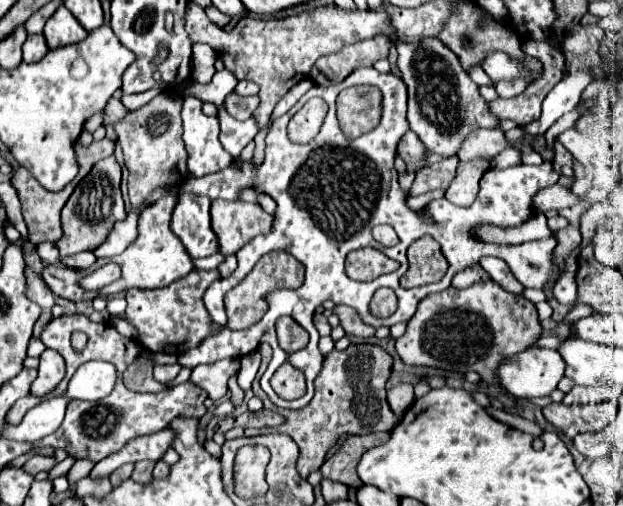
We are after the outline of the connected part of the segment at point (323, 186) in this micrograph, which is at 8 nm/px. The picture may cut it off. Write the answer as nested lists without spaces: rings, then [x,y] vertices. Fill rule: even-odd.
[[[358,67],[338,85],[330,85],[330,87],[314,85],[306,95],[300,97],[300,101],[286,115],[272,121],[270,131],[266,135],[266,157],[254,177],[254,183],[258,185],[258,189],[276,201],[272,229],[270,229],[270,233],[248,241],[236,253],[238,267],[230,277],[220,279],[218,283],[212,283],[206,289],[204,305],[210,313],[210,319],[218,325],[218,331],[212,337],[206,337],[198,347],[182,353],[178,357],[178,363],[182,367],[194,369],[196,365],[202,365],[202,363],[216,363],[220,359],[236,359],[236,357],[256,351],[260,343],[268,343],[274,349],[274,357],[270,361],[268,371],[264,373],[264,379],[260,381],[262,391],[278,407],[302,409],[314,395],[312,383],[314,383],[316,375],[320,373],[320,363],[324,357],[318,347],[321,336],[313,323],[316,307],[322,301],[332,299],[334,303],[350,305],[360,313],[362,323],[378,329],[378,327],[392,327],[396,323],[408,323],[414,317],[416,305],[420,299],[424,299],[428,293],[438,293],[438,291],[448,289],[452,277],[458,271],[468,267],[468,263],[478,263],[480,257],[484,257],[484,255],[494,255],[494,257],[504,259],[508,263],[510,271],[514,273],[514,277],[528,289],[544,289],[548,283],[556,283],[566,273],[566,263],[562,263],[562,265],[554,263],[554,249],[558,245],[554,235],[548,239],[538,239],[538,241],[530,241],[530,243],[522,243],[522,245],[486,245],[470,233],[470,229],[474,229],[478,223],[516,227],[516,225],[522,225],[524,221],[528,221],[532,215],[534,193],[548,185],[554,185],[560,177],[554,171],[552,163],[542,163],[536,167],[520,163],[520,165],[508,167],[508,169],[488,169],[482,175],[478,197],[470,207],[456,207],[448,199],[442,197],[442,199],[436,199],[436,205],[428,205],[422,215],[420,211],[414,211],[406,205],[408,193],[400,189],[398,179],[396,179],[396,169],[394,169],[396,145],[406,131],[408,131],[408,121],[406,121],[404,81],[400,77],[394,77],[392,73],[378,73],[374,67]],[[364,83],[372,83],[372,85],[380,87],[383,96],[380,123],[368,135],[360,135],[360,139],[348,141],[348,139],[344,139],[344,135],[340,135],[336,116],[336,100],[341,90],[354,87],[354,85],[364,85]],[[310,97],[322,97],[328,103],[328,115],[324,119],[320,133],[310,143],[294,145],[288,139],[286,125],[288,125],[290,117]],[[328,147],[342,147],[342,149],[328,149]],[[382,223],[394,227],[394,231],[400,237],[398,245],[384,247],[374,241],[372,227],[382,225]],[[424,235],[430,235],[440,243],[442,253],[448,259],[448,271],[442,277],[442,283],[430,283],[430,285],[410,289],[410,291],[402,289],[398,279],[404,275],[404,271],[408,267],[406,249],[412,241],[416,241]],[[368,245],[380,249],[388,257],[394,257],[400,263],[398,271],[380,275],[378,279],[374,279],[370,283],[360,283],[360,281],[348,279],[346,271],[344,271],[346,255],[354,249],[368,247]],[[270,251],[286,251],[286,253],[294,255],[306,267],[306,279],[304,279],[302,287],[298,287],[298,289],[279,289],[268,293],[266,295],[268,311],[264,315],[264,321],[234,333],[226,325],[228,317],[226,317],[226,309],[222,303],[224,293],[230,291],[232,287],[236,287],[250,273],[250,269],[256,265],[256,261]],[[380,287],[394,289],[394,293],[398,297],[398,309],[388,319],[376,319],[368,311],[368,303],[370,303],[374,291]],[[282,315],[290,315],[292,319],[296,319],[298,325],[302,325],[308,331],[308,335],[310,335],[308,347],[304,347],[302,351],[296,351],[296,353],[286,353],[284,349],[278,347],[274,323]],[[286,361],[292,367],[296,367],[298,371],[302,371],[306,377],[306,395],[302,395],[300,399],[294,399],[294,401],[286,401],[286,399],[278,397],[274,393],[274,389],[270,387],[270,379],[272,379],[274,371]]]

